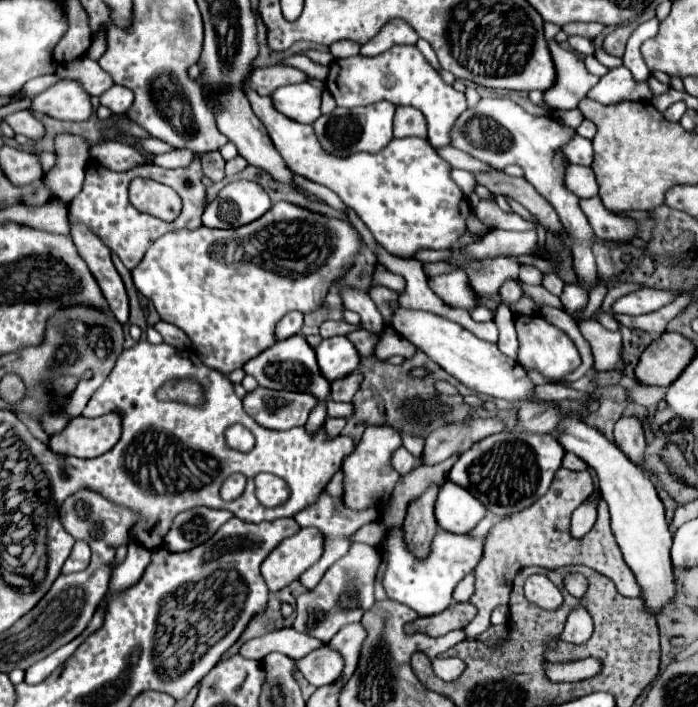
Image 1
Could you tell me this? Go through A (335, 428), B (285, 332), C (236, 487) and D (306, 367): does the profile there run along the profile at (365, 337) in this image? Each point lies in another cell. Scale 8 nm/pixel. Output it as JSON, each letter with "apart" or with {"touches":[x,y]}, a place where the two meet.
{"A":"apart","B":"apart","C":"apart","D":"apart"}

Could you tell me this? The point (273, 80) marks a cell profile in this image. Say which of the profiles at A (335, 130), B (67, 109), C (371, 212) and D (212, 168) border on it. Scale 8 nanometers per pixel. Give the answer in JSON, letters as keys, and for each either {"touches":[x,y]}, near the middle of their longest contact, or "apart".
{"A":"apart","B":"apart","C":{"touches":[255,90]},"D":"apart"}

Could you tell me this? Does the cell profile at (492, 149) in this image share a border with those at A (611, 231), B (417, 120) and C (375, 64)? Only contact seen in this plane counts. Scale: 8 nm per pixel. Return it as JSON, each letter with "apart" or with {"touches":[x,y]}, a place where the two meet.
{"A":{"touches":[586,219]},"B":"apart","C":{"touches":[456,125]}}

